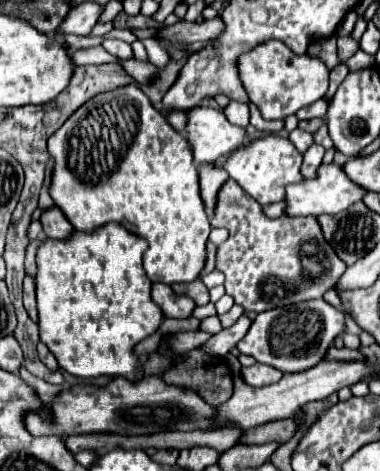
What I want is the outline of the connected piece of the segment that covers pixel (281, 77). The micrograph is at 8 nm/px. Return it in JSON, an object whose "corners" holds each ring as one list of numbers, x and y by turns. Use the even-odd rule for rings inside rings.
{"corners":[[268,40,258,44,254,50,238,56,238,76,250,98,266,120,286,118,296,114,300,108,324,98,328,90,328,68,326,64,310,54,294,54,284,42]]}

